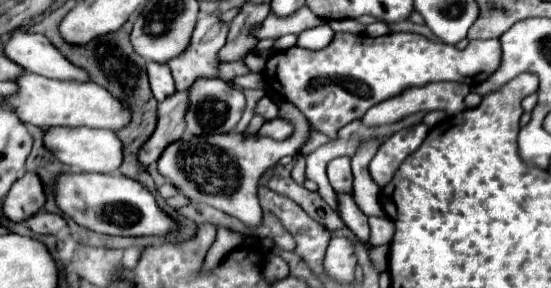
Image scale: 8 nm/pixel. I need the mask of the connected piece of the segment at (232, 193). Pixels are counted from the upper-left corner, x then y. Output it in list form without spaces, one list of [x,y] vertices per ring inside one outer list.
[[[278,100],[278,118],[284,118],[294,126],[294,132],[286,140],[274,140],[264,136],[242,138],[242,134],[228,136],[192,136],[170,144],[162,160],[158,160],[158,170],[166,176],[182,194],[192,202],[210,204],[230,216],[242,220],[248,228],[258,228],[262,224],[262,210],[256,196],[258,178],[284,156],[296,156],[302,152],[302,146],[310,138],[312,126],[306,116],[290,102]]]

